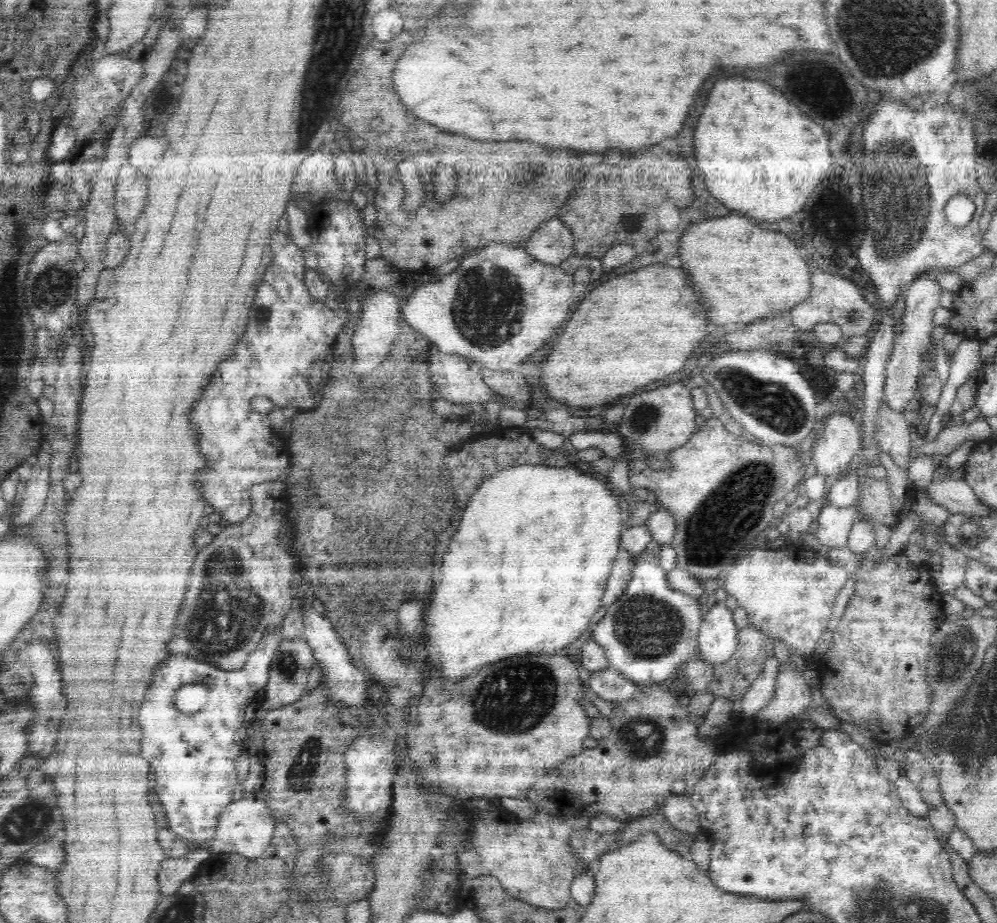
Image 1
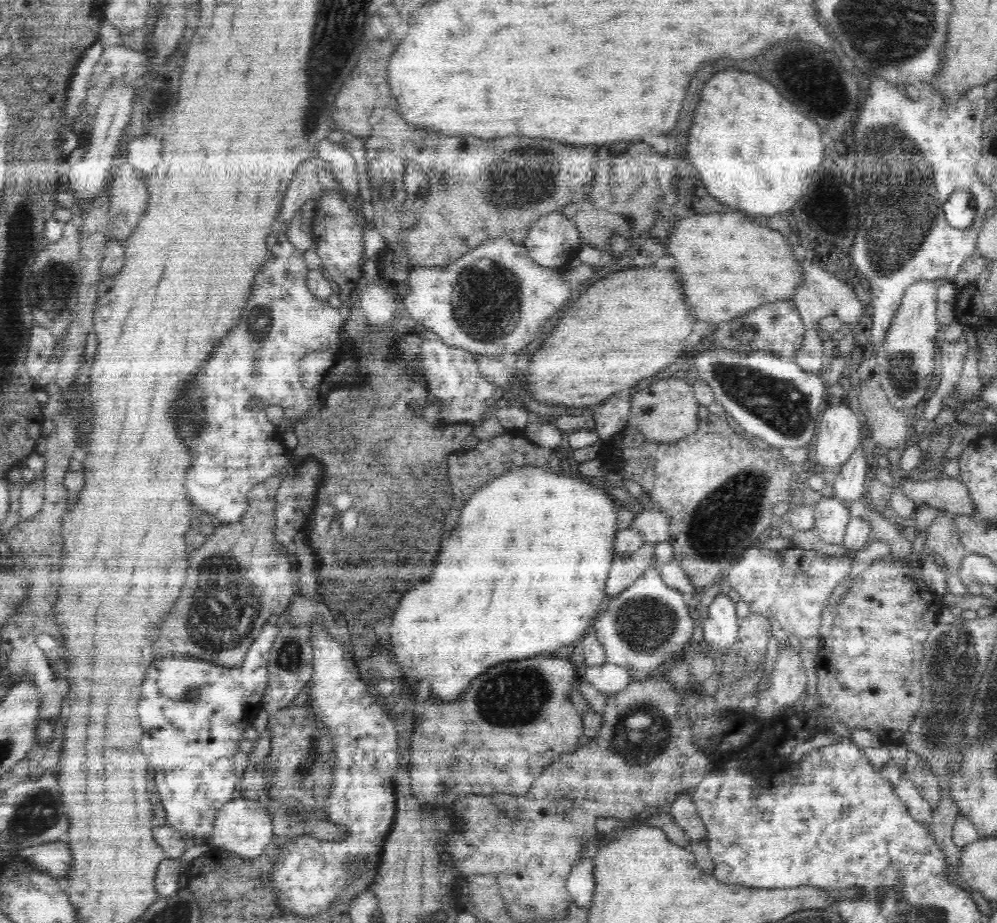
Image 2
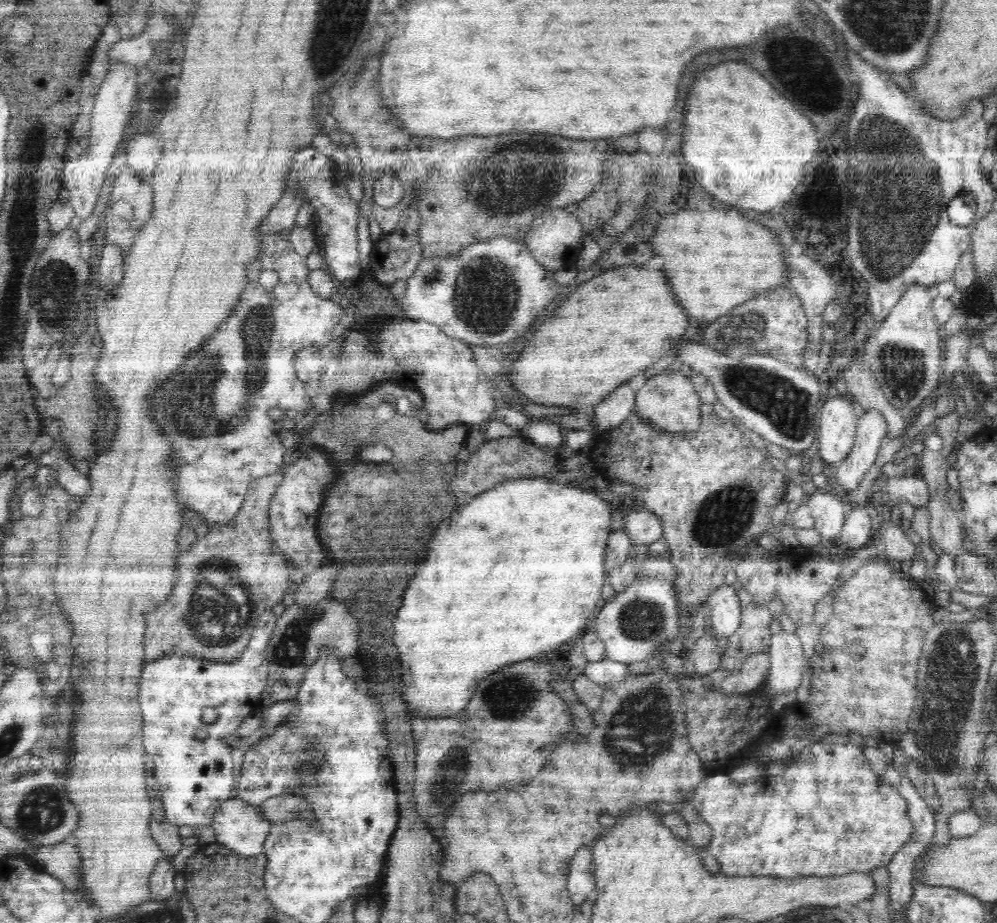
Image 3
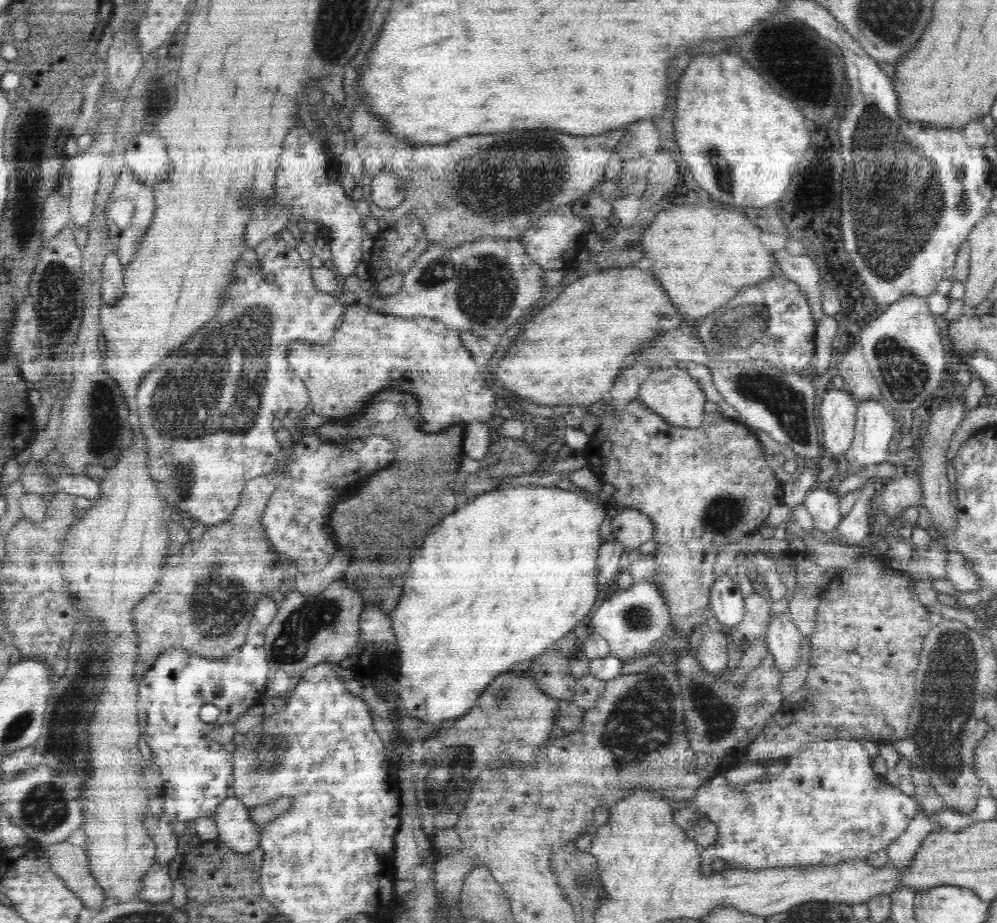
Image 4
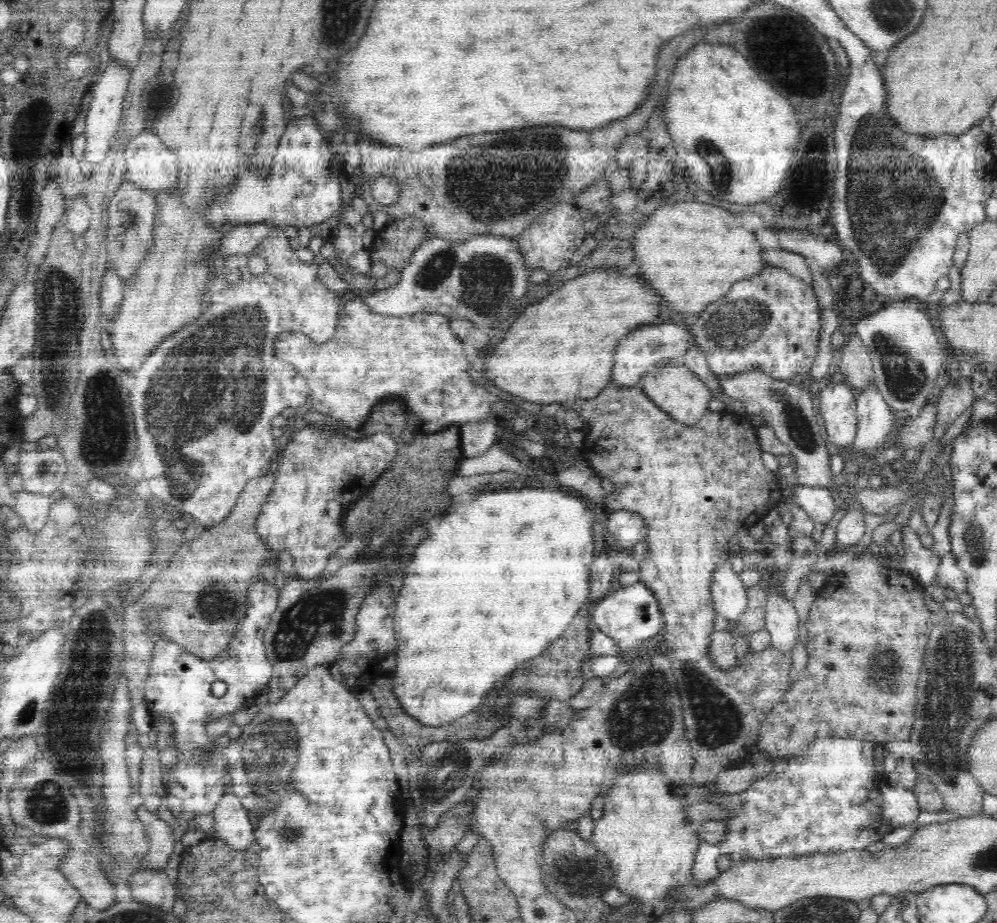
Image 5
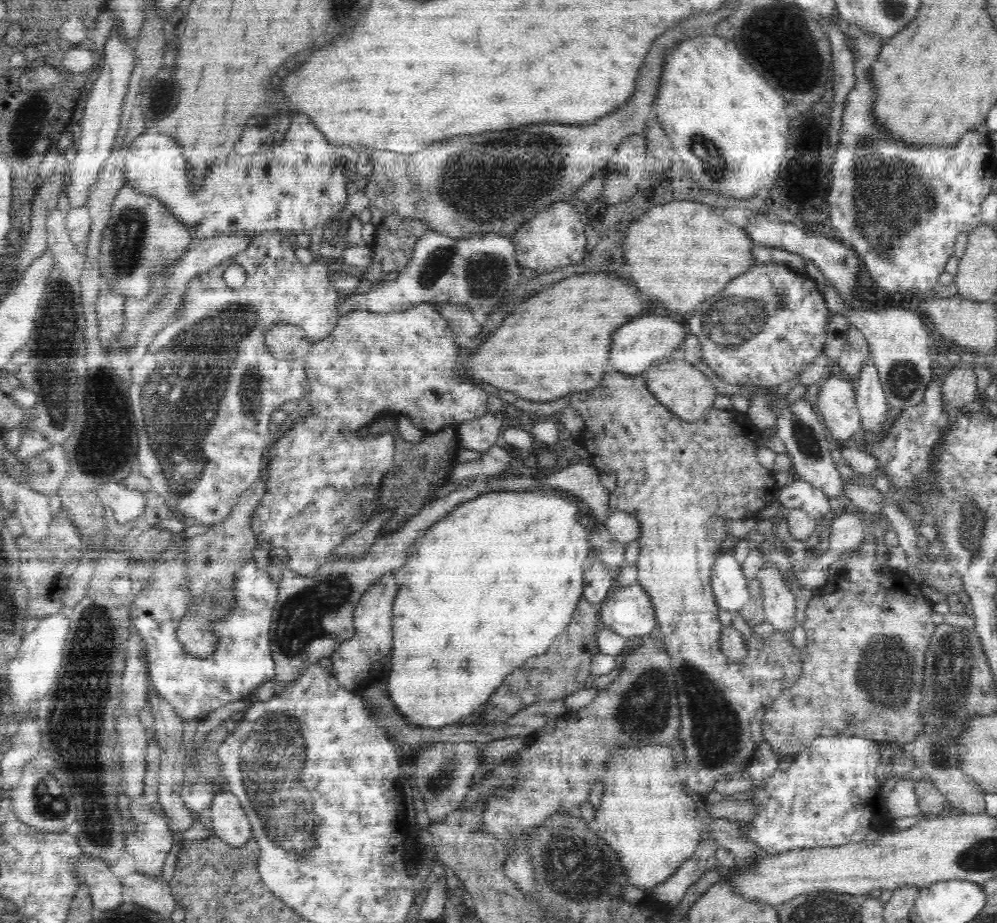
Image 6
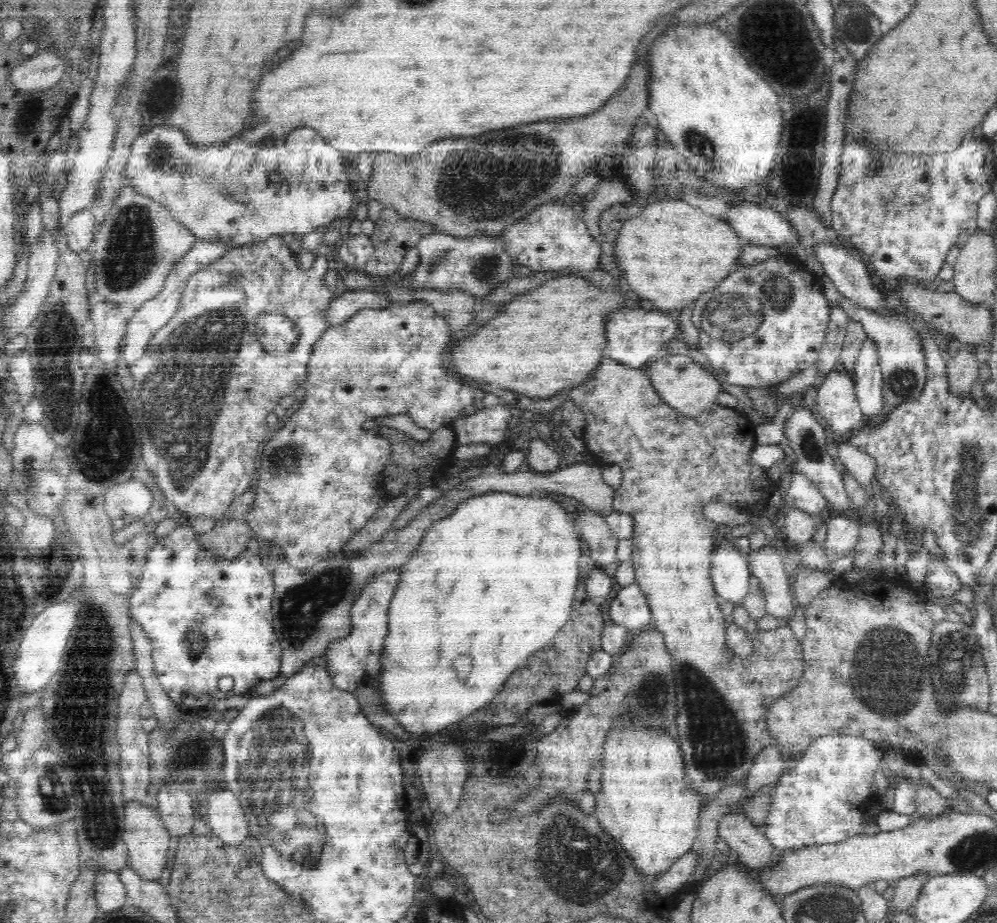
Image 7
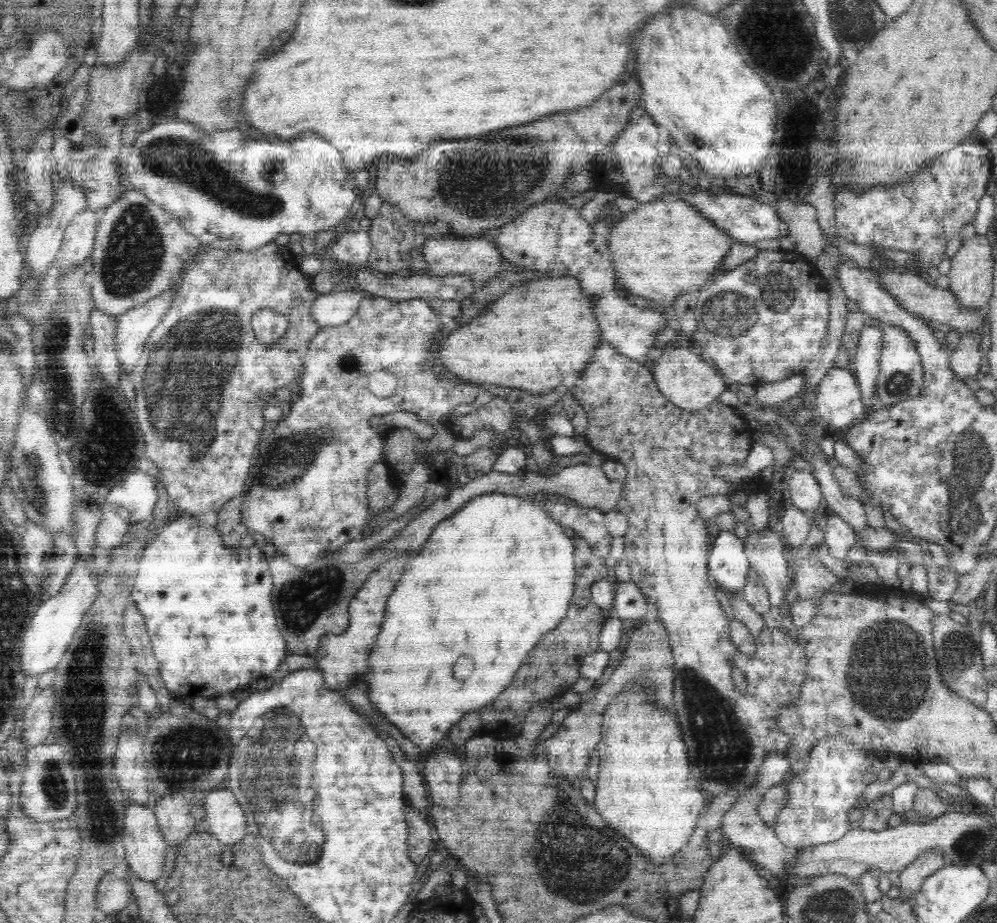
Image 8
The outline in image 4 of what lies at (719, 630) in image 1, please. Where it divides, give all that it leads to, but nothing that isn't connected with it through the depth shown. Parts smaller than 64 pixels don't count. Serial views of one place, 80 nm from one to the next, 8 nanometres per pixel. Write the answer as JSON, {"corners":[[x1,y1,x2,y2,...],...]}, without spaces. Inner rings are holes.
{"corners":[[726,574,716,579,711,589,709,607,724,631,730,632,732,627,736,627,745,613,745,599,738,580]]}

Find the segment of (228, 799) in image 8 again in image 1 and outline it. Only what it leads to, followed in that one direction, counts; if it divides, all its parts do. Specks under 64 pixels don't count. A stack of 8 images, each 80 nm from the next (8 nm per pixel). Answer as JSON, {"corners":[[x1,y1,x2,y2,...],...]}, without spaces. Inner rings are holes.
{"corners":[[244,795,242,799,230,802,221,812,216,824,215,836,210,840,212,844,210,852,212,856,233,853,248,859,260,859,267,850,271,849,274,826,276,819,266,801,256,796]]}

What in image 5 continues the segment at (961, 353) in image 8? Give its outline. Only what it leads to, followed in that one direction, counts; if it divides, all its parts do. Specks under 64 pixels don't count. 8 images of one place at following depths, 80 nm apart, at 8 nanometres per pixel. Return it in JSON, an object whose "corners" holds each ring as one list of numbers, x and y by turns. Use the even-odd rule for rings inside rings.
{"corners":[[962,378,960,384,950,384,942,394,939,395,937,413,935,418,935,429,930,443,940,442,940,438,944,436,946,428,960,416,964,414,968,408,973,405,973,392,971,389,971,380]]}

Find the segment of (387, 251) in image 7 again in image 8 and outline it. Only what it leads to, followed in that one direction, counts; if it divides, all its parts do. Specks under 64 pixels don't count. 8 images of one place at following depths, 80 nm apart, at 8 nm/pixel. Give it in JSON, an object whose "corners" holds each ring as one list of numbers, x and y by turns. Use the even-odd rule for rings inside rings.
{"corners":[[383,204,378,216,372,220,369,231,372,252,370,252,364,267,378,270,378,273,396,273,402,268,409,267,409,256,414,250,414,246,422,244,420,246,422,248,423,244,432,237,452,237,453,233,451,231,450,227,440,220,420,224,418,221,409,220,406,216,403,216,398,207]]}

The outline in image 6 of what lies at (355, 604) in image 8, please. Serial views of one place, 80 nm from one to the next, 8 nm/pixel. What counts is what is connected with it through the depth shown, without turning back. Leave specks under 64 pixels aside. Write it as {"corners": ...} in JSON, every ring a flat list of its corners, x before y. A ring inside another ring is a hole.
{"corners":[[386,574,377,583,366,590,360,602,356,604,353,614,355,625,354,636,344,640,334,652,330,659,333,664,331,670,336,681,347,690,354,691,370,678,382,678,390,670,392,656,392,604,396,598,398,586,392,574]]}

